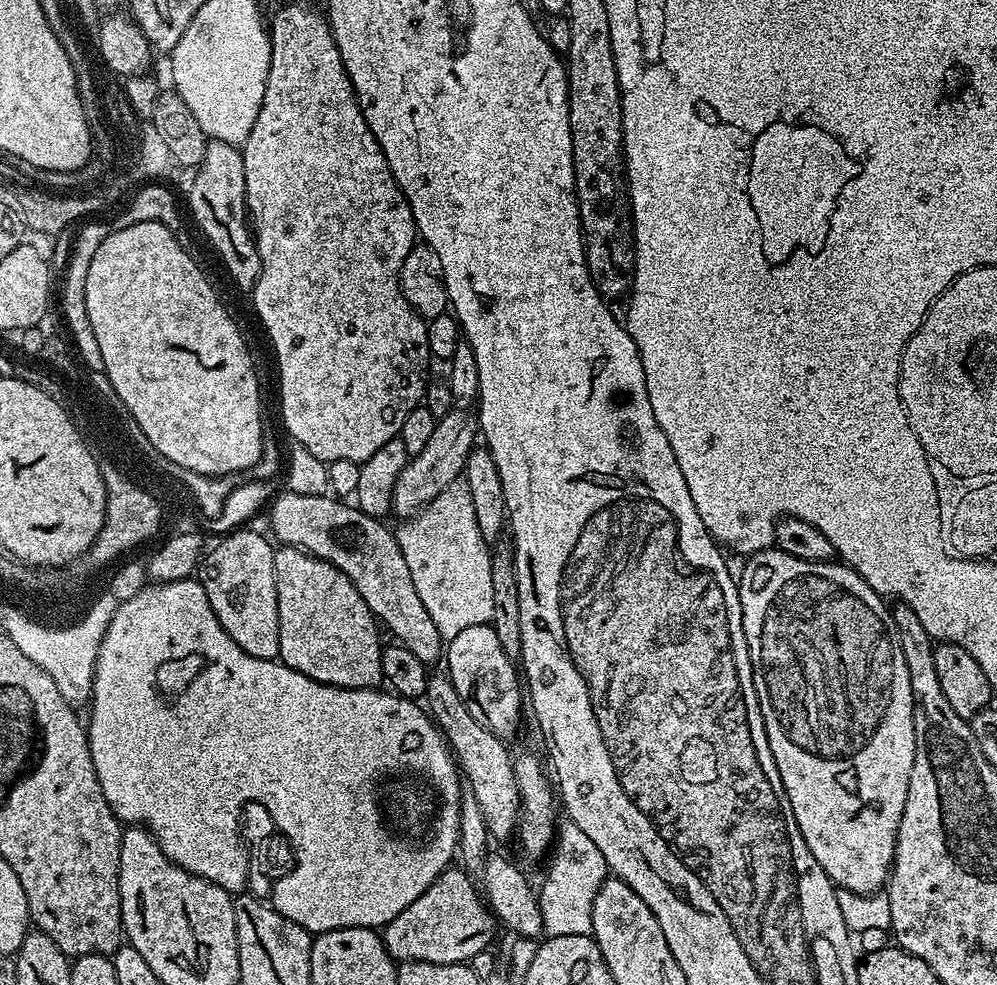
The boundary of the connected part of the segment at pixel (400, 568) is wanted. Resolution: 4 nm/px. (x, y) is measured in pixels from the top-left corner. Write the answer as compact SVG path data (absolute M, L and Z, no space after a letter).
M281 491L268 508L271 535L279 543L320 557L346 574L372 615L394 634L393 639L412 650L423 664L435 665L434 662L443 657L446 642L414 587L395 533L389 531L381 519L366 515L355 505L346 504L349 503L331 495Z

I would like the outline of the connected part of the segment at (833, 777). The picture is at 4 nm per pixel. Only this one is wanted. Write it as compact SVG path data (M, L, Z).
M773 546L755 552L743 563L744 569L738 572L738 587L742 606L742 630L746 634L746 646L752 663L754 690L758 694L770 754L778 766L786 798L790 798L798 830L802 838L806 838L810 854L818 858L818 866L826 870L837 889L865 895L879 893L888 883L892 860L896 856L898 826L902 822L902 810L906 806L906 790L910 790L910 770L914 770L916 753L916 710L910 690L910 670L906 670L906 657L902 654L902 642L898 642L898 630L894 626L892 609L886 603L885 597L879 596L875 587L869 584L857 569L844 562L806 562Z

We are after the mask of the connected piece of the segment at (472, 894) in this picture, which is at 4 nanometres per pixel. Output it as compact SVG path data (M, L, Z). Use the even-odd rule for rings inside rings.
M449 866L398 918L384 925L382 939L386 950L397 962L425 960L435 964L471 962L474 954L485 951L496 936L498 921L485 897L476 893L473 877L456 866Z

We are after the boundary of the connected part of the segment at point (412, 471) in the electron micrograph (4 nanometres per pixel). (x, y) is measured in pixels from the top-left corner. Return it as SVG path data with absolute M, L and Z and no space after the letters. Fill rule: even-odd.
M468 406L452 407L445 417L436 422L434 434L430 434L426 447L411 457L402 474L398 474L398 482L394 482L392 512L400 515L400 518L411 518L446 490L451 483L461 479L464 464L477 440L477 413Z

